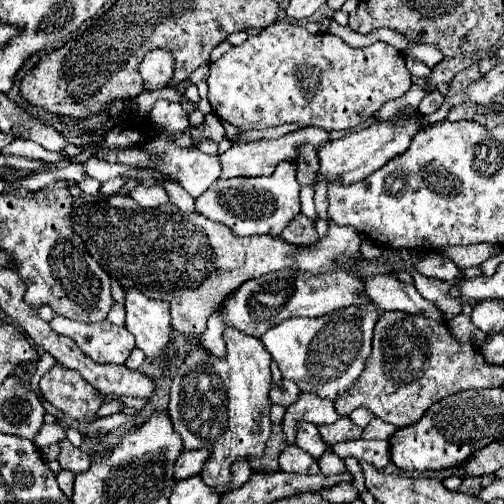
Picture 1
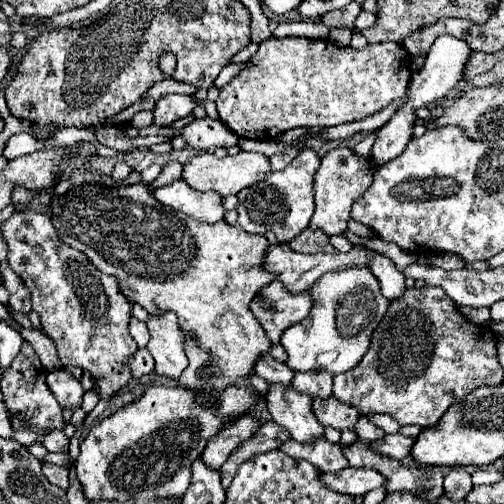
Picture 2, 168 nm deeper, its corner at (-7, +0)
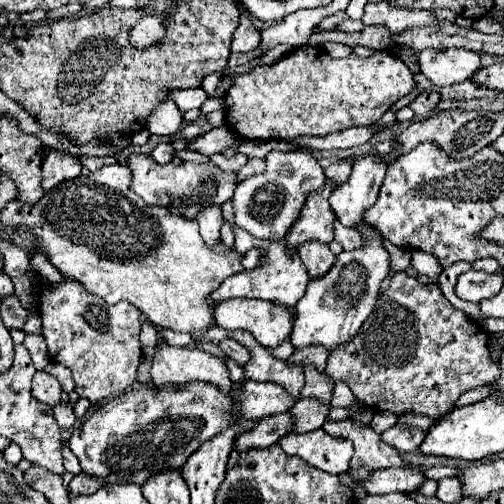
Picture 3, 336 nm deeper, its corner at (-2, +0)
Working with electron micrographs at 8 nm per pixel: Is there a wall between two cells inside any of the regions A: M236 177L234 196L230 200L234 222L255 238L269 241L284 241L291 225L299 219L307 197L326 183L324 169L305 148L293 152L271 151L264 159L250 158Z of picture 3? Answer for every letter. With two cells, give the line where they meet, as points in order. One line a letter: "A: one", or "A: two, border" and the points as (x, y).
A: two, border (264, 159), (265, 168), (260, 173), (237, 182)

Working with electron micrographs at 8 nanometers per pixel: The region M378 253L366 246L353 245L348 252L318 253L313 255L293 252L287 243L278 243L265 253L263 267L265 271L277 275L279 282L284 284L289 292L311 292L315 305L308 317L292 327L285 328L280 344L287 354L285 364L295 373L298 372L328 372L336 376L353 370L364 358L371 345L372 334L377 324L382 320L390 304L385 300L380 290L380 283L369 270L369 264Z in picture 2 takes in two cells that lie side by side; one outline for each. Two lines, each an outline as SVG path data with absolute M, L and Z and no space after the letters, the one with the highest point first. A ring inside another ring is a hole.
M278 243L278 245L273 245L273 247L269 248L268 252L265 253L263 267L265 268L265 271L270 271L277 275L278 281L284 284L285 289L295 294L309 291L309 288L311 288L318 279L324 276L324 274L337 272L340 269L349 267L369 268L370 262L377 254L377 252L366 246L353 245L349 252L336 251L335 253L307 255L293 252L287 243Z
M349 267L324 274L309 288L315 305L308 317L285 328L280 344L287 354L285 364L295 373L328 372L336 376L353 370L371 345L372 334L390 304L369 268Z

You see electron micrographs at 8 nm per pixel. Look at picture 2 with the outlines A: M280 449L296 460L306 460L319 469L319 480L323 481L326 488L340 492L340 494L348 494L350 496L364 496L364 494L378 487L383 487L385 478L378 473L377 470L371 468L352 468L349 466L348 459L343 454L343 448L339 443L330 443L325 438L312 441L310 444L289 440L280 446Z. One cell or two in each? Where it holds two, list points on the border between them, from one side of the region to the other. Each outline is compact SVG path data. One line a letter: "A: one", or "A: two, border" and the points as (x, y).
A: two, border (348, 464), (337, 471), (321, 473)

